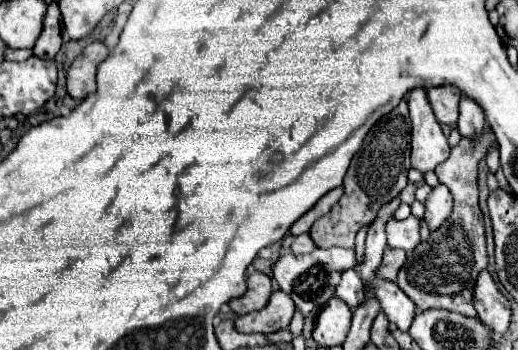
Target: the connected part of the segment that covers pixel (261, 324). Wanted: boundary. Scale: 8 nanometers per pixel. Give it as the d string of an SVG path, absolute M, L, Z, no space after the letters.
M277 290L277 292L271 294L265 308L251 312L251 314L245 314L245 316L239 316L235 320L235 328L239 332L247 332L247 334L249 332L271 334L271 332L287 328L293 314L295 314L293 300L285 292Z

